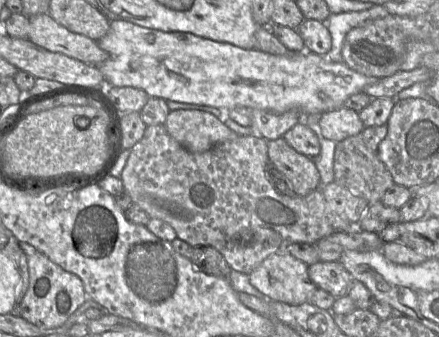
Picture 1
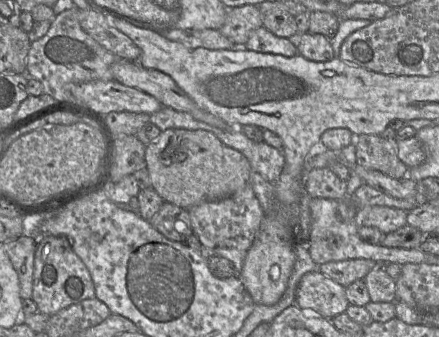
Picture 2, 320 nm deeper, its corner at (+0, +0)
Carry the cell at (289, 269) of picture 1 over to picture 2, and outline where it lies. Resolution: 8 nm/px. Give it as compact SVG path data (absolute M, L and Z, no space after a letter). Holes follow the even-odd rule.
M316 270L306 273L301 278L295 305L306 313L311 312L332 319L344 313L350 303L344 286Z

